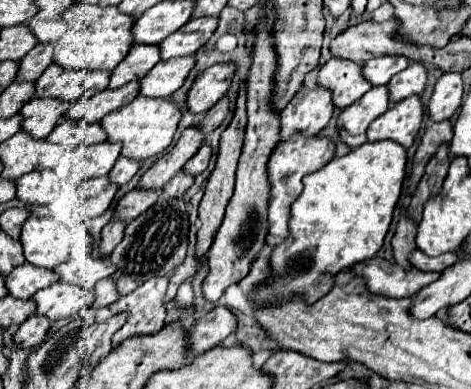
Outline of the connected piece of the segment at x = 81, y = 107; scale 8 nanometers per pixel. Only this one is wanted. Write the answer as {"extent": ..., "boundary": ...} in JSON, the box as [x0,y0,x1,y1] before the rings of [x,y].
{"extent":[65,81,139,123],"boundary":[[[131,81],[131,83],[117,87],[117,89],[105,89],[105,91],[99,91],[97,95],[89,97],[89,99],[79,99],[67,111],[65,119],[69,119],[69,121],[87,119],[91,123],[97,123],[105,115],[113,113],[115,109],[131,103],[131,99],[135,99],[137,95],[139,95],[139,81]]]}

